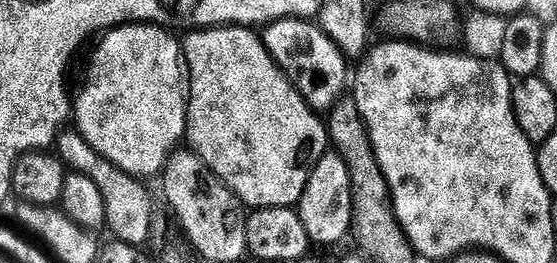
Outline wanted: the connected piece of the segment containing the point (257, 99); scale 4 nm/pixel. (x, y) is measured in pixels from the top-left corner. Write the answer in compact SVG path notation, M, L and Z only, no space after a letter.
M216 26L202 30L191 30L186 33L187 41L181 44L181 60L185 65L185 76L189 81L189 91L186 93L187 101L187 134L186 139L191 140L190 147L196 152L207 168L217 176L221 182L239 200L240 205L248 209L257 208L295 208L299 199L303 197L305 186L311 177L311 171L317 166L317 162L329 150L329 128L323 124L320 117L303 101L303 95L296 90L292 77L284 72L275 59L269 54L267 47L263 45L262 39L255 36L250 27L247 26Z

